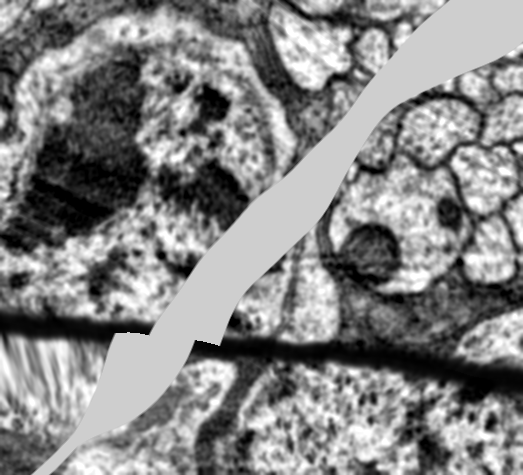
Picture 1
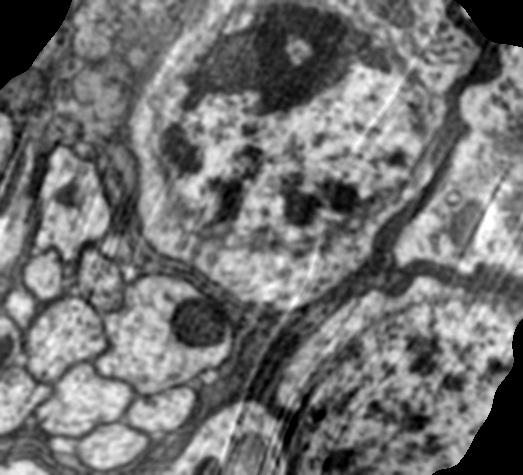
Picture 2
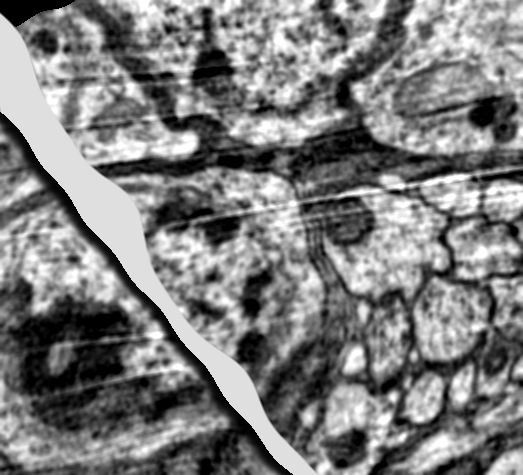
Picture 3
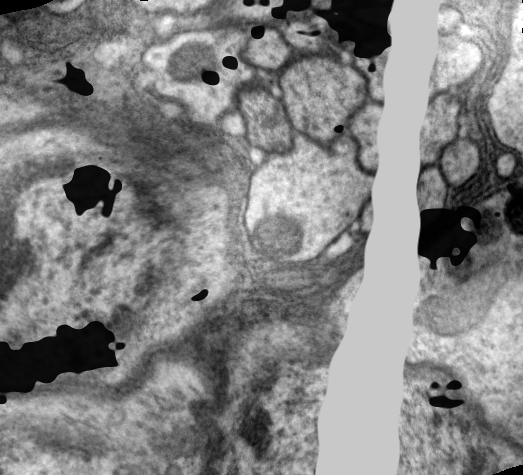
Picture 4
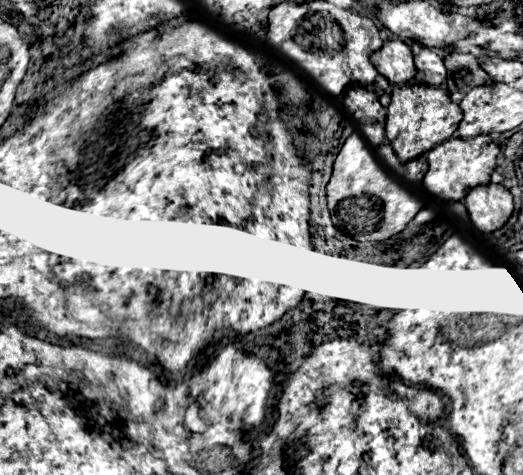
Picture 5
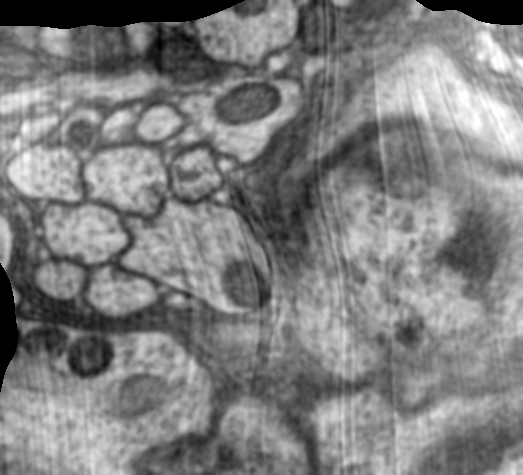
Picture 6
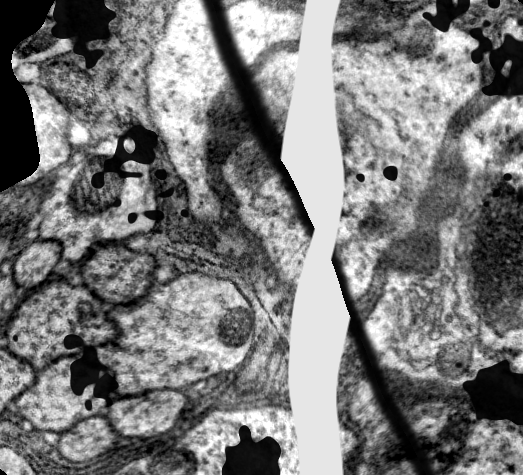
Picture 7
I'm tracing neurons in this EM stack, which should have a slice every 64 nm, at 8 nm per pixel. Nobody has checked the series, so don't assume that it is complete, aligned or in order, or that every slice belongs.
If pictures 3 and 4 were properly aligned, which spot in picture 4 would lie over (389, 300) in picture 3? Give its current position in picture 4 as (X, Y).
(280, 146)

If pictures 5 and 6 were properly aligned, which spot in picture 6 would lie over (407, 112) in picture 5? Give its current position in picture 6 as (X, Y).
(143, 169)

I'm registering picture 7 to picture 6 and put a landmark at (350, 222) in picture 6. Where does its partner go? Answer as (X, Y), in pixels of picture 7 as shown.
(256, 184)

